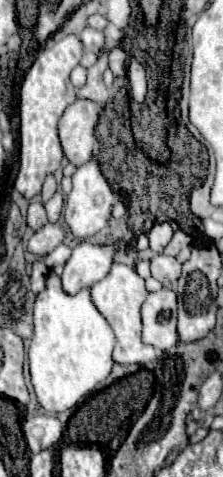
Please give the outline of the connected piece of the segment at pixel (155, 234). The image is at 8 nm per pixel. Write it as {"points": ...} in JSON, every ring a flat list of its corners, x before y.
{"points":[[164,222,164,224,154,224,152,230,148,232,148,240,150,240,152,252,162,254,164,248,168,246,168,242,172,240,172,236,174,236,174,230,172,230,172,226,170,226,168,222]]}

